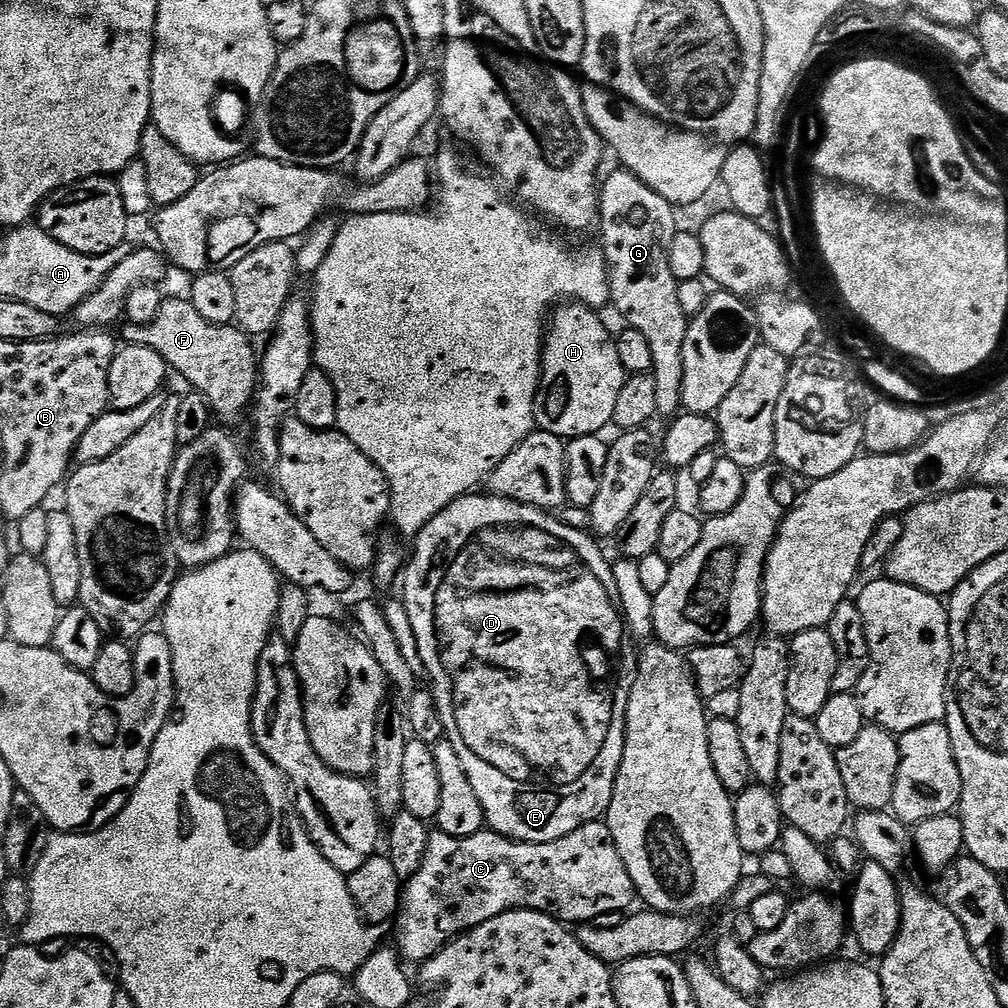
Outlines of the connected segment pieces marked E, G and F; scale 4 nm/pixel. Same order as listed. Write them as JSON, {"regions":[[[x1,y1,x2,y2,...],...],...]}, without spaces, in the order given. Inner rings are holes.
{"regions":[[[471,492,460,496,442,510,442,513,436,515,415,537,400,579,400,599,410,617,410,626,413,627,417,639,418,654,421,655,426,678,430,680,428,689,434,698,444,728,444,737,457,752,458,759,462,761,462,770,466,770,466,778,470,778,470,786,474,786,474,794,478,794,478,802,482,802,487,827,493,832,510,837,511,840,541,844,566,838,566,834,578,830,583,824,597,823,607,813,613,800,613,786,616,784,624,753,625,714,628,713,629,696,639,672,639,657,637,645,632,642,616,640,616,652,620,652,620,656,608,656,608,652,604,652,604,640,596,640,592,632,588,632,588,636,580,636,580,660,584,660,588,676,592,676,592,680,600,684,600,680,604,680,604,672,608,672,608,684,612,684,608,692,612,692,612,712,616,712,612,720,616,720,616,724,612,724,614,734,612,740,608,740,598,766,593,766,592,773,584,776,584,780,580,780,576,788,564,788,564,792,556,792,556,796,532,796,532,792,524,792,520,784,512,784,512,780,504,780,500,772,492,772,488,764,480,764,480,760,476,760,476,756,472,756,472,752,464,748,460,734,456,732,456,720,452,720,450,714,452,688,448,688,448,676,444,676,444,668,440,668,440,660,436,656,435,632,432,632,432,600,435,599,436,584,440,584,440,576,444,576,448,560,452,560,456,548,460,548,460,544,464,544,464,540,468,540,468,536,476,532,476,528,483,528,486,522,515,523,516,520,533,523,537,527,548,528,549,532,556,532,558,536,564,536,564,540,568,540,569,544,576,544,576,551,580,552,580,556,584,556,584,560,588,560,592,568,596,568,596,576,600,576,600,580,614,584,613,565,604,558,601,543,590,532,566,525,561,517,547,509,514,499,504,499,489,492],[600,664,608,664,608,668,600,668]],[[627,170,612,172,603,177,598,188,598,229,604,239,602,255,608,269,610,300,624,315,624,324,638,330,650,342,654,353,654,378,658,413,672,418,682,408,682,350,690,318,678,302,679,283,670,274,670,242,676,237,677,209,662,194,650,190,634,173]],[[168,298,152,322,146,325,128,322,123,328,125,345,141,344,162,354,169,369,189,380,219,419,221,416,224,420,236,420,249,411,258,387,258,352,252,349,253,341,248,333,240,331,239,327,206,322,206,318,194,310,191,299]]]}

